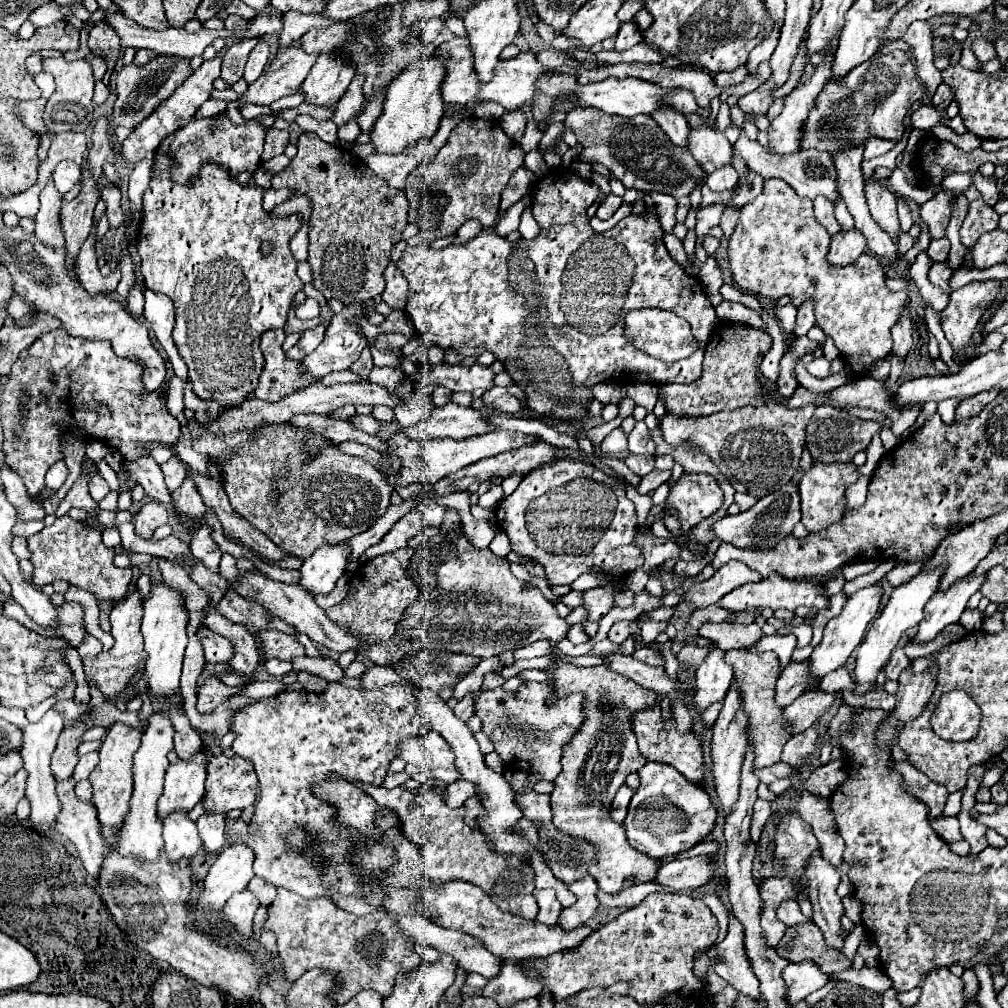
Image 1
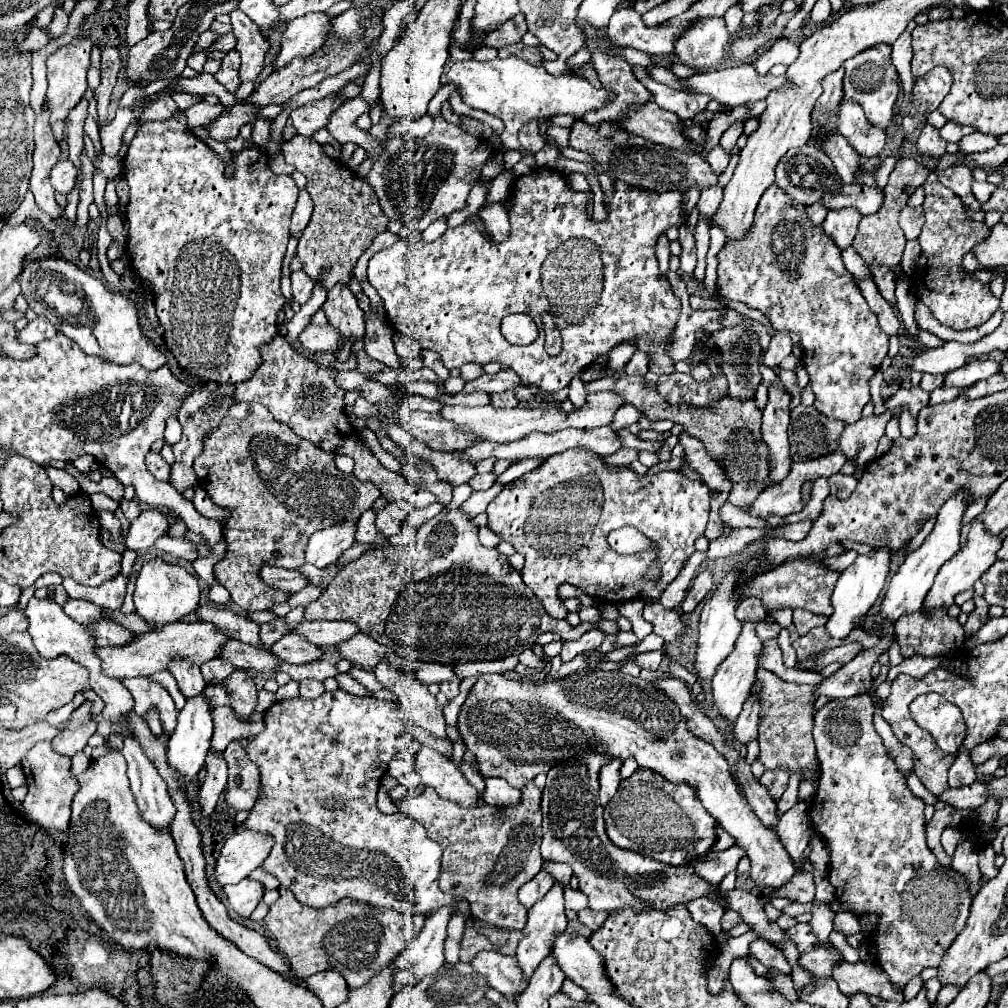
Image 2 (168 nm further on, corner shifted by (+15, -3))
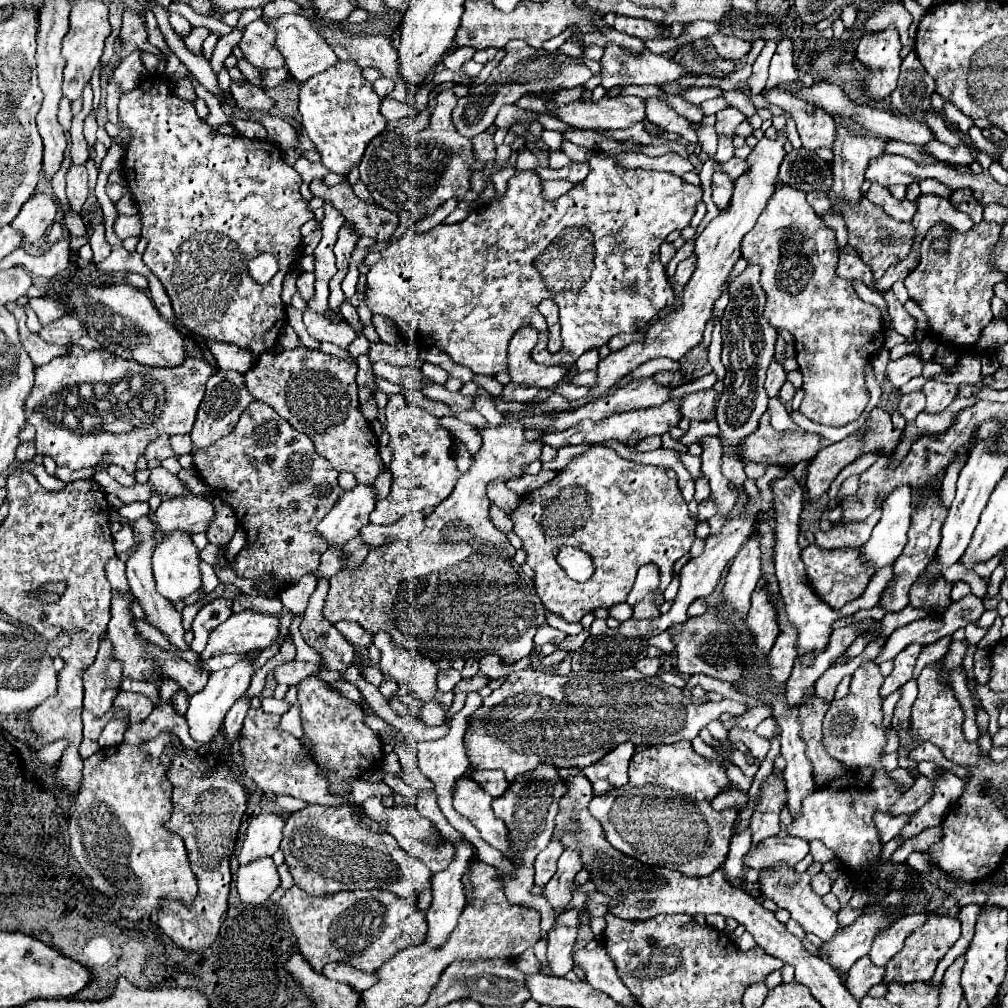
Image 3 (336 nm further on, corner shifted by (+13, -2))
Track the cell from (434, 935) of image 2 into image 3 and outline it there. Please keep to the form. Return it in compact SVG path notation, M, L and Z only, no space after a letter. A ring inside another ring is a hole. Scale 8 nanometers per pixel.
M456 840L454 842L454 858L450 862L450 866L438 874L432 876L432 904L426 910L426 920L428 920L428 934L426 934L426 942L430 946L444 946L450 932L454 930L456 922L458 922L458 914L462 914L464 904L466 904L466 896L464 896L464 884L462 884L462 876L464 872L470 868L470 862L474 860L474 846L466 840Z

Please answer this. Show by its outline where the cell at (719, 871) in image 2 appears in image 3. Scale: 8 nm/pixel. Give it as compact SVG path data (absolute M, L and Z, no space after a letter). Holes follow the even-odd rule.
M772 836L758 844L748 856L744 856L744 864L754 870L764 870L776 862L786 862L788 866L796 866L810 852L810 842L802 838L790 836Z

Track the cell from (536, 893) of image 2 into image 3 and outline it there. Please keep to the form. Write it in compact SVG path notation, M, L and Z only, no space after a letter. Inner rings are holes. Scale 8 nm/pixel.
M552 838L550 844L546 846L546 850L542 850L538 856L536 856L536 862L534 862L534 868L536 868L536 878L534 882L538 886L546 886L546 882L550 882L550 878L554 876L554 870L556 870L556 862L562 854L562 844L558 838Z

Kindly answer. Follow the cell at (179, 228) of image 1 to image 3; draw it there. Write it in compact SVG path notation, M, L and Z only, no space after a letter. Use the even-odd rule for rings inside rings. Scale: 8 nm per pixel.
M148 76L142 84L138 84L134 90L130 92L124 92L122 98L120 98L120 104L118 104L118 124L124 126L128 132L130 132L130 144L126 148L126 154L124 154L124 166L122 166L122 172L124 172L124 178L126 178L126 184L134 196L134 200L138 202L138 212L140 216L144 218L144 226L142 226L142 236L148 238L148 248L144 252L144 264L152 270L152 274L156 274L156 278L162 282L162 286L166 288L170 300L172 300L172 308L174 312L178 314L180 322L178 322L178 328L182 328L182 332L192 332L196 336L200 336L202 340L218 340L218 342L232 342L240 348L248 348L252 352L254 358L258 358L262 352L274 348L276 344L276 338L286 322L286 312L284 312L284 304L280 300L280 290L282 290L282 280L286 276L286 272L290 272L298 260L300 260L300 246L302 246L302 234L300 234L300 228L314 218L314 212L308 210L308 202L302 198L300 194L300 184L302 184L302 178L300 174L288 166L284 160L282 160L282 150L278 144L270 142L270 140L248 140L248 138L242 138L242 136L222 136L216 128L212 128L210 124L204 124L200 122L200 118L196 116L196 108L194 108L194 102L188 102L188 100L182 100L176 96L174 92L174 86L168 84L164 80L164 76ZM262 252L270 252L278 258L278 264L280 264L280 270L276 272L276 276L272 278L272 282L268 284L258 284L250 278L248 274L248 262L262 254Z

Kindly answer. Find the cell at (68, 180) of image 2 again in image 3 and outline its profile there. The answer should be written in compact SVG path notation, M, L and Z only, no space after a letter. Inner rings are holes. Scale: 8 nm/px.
M72 166L68 170L68 174L66 174L66 182L68 182L66 196L68 196L70 210L74 214L80 214L80 208L86 202L86 196L88 196L88 172L86 172L86 166Z

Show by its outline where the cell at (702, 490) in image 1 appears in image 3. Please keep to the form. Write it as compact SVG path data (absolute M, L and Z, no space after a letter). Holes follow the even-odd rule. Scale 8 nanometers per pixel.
M592 446L558 472L554 480L524 496L512 520L514 532L524 542L528 564L536 572L538 598L550 612L562 614L566 622L580 622L582 616L596 608L626 602L638 568L650 562L660 570L660 586L634 606L634 618L656 618L660 612L652 604L654 596L666 590L674 576L676 560L688 554L696 540L696 522L688 516L688 504L676 484L676 472L624 460L606 446ZM578 528L582 528L582 542L576 536ZM564 544L590 554L596 574L588 582L578 584L568 578L556 562L556 554Z

